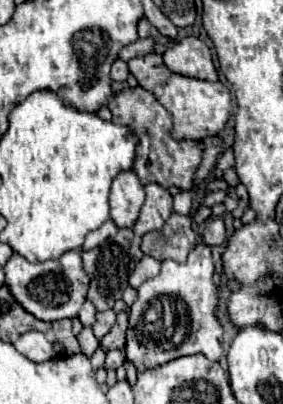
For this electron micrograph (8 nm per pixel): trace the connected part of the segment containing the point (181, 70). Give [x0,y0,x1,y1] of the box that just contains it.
[164,36,218,82]

